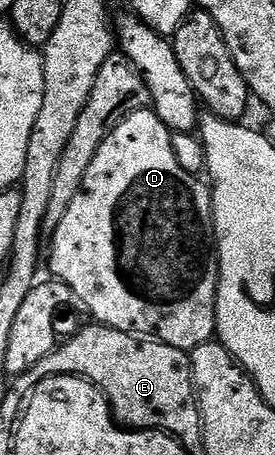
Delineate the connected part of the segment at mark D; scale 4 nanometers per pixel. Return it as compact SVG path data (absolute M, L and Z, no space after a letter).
M152 109L136 110L127 116L99 144L99 152L95 152L95 160L91 160L91 168L87 168L87 176L81 185L79 196L71 200L71 208L67 208L67 216L59 220L59 228L51 236L53 242L47 246L47 270L58 282L66 282L71 288L74 299L89 309L94 323L110 326L119 332L139 334L146 338L156 338L159 342L171 344L171 348L191 352L199 344L214 341L217 332L217 259L215 257L215 235L213 233L213 195L210 187L196 174L183 172L179 168L179 160L175 160L173 134L169 127L159 120Z

